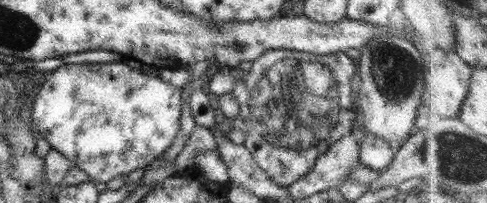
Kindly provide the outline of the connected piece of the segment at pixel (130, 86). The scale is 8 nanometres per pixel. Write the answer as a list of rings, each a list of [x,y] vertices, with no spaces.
[[[81,63],[81,64],[62,64],[55,71],[50,71],[40,76],[39,91],[32,102],[31,118],[33,126],[36,126],[37,131],[40,133],[43,139],[50,145],[50,149],[60,153],[65,159],[69,160],[73,167],[83,171],[88,176],[88,182],[106,183],[112,180],[114,177],[127,175],[131,171],[140,168],[146,168],[150,161],[163,153],[164,149],[167,149],[177,131],[179,129],[180,119],[180,88],[175,88],[169,83],[165,83],[164,80],[159,79],[157,75],[153,73],[141,73],[135,71],[120,63]]]

